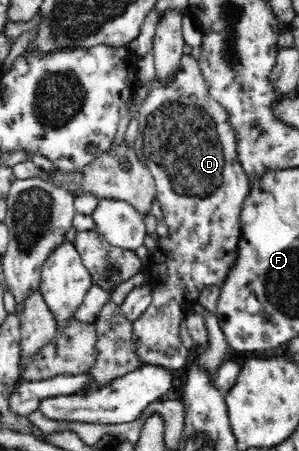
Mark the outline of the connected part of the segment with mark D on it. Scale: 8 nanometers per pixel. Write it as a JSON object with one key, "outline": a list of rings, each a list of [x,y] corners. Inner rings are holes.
{"outline":[[[182,55],[180,68],[173,83],[160,85],[156,81],[151,92],[141,103],[136,116],[139,131],[133,142],[138,158],[148,167],[156,187],[156,199],[169,228],[168,238],[159,238],[155,255],[147,264],[148,286],[152,290],[150,307],[134,321],[135,349],[142,362],[167,369],[188,366],[192,352],[180,339],[180,324],[192,304],[210,286],[222,287],[228,274],[238,264],[238,243],[241,238],[241,210],[249,195],[251,184],[237,157],[234,129],[226,111],[210,97],[206,81],[200,71],[199,61],[192,55]]]}

